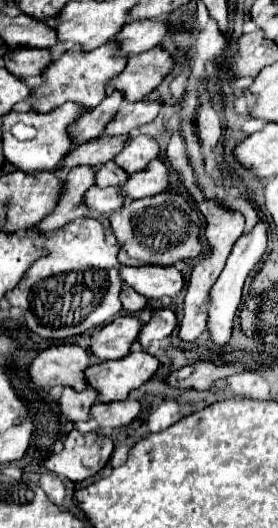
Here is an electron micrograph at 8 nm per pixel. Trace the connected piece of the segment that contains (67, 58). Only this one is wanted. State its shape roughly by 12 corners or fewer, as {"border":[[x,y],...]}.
{"border":[[118,42],[66,50],[32,90],[34,110],[96,108],[126,68]]}

